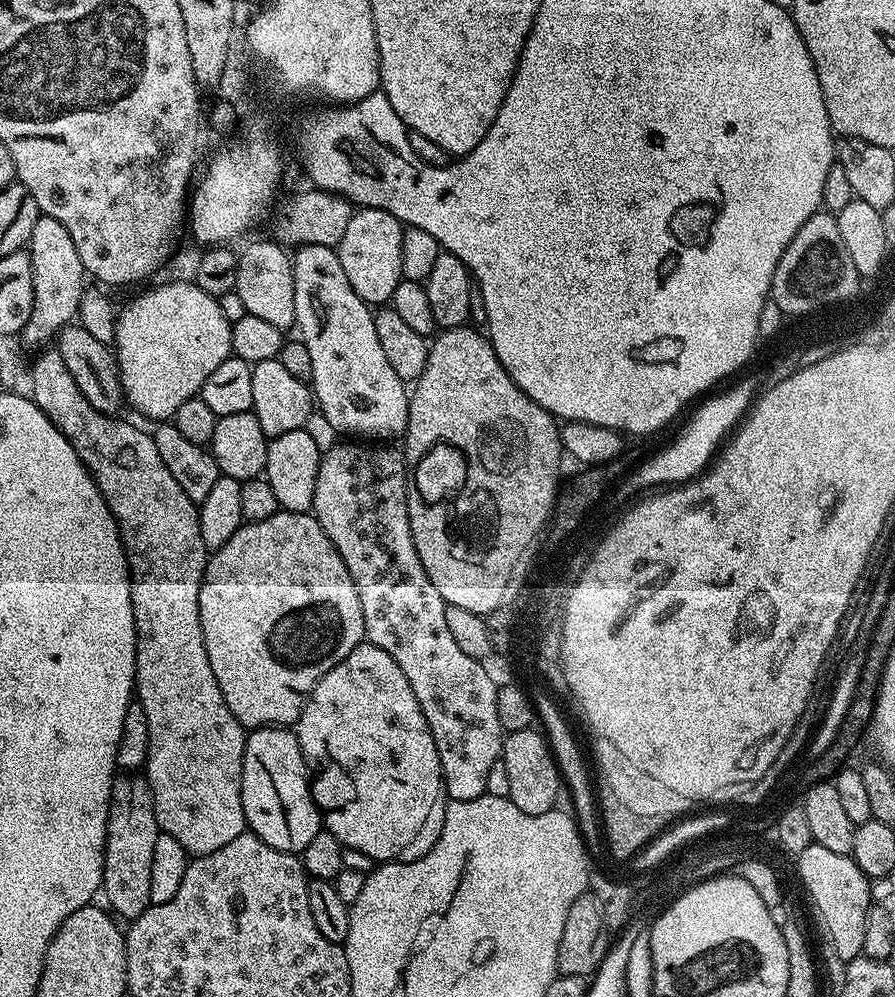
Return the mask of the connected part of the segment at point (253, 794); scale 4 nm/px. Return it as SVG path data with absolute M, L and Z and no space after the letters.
M291 727L254 728L245 735L242 810L250 831L283 852L303 853L310 838L322 831L322 813L312 798L310 768Z

